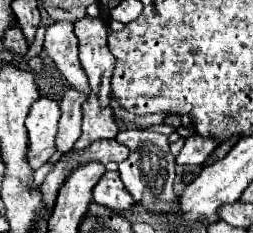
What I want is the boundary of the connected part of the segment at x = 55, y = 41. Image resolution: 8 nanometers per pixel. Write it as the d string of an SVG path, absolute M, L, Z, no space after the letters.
M51 23L45 31L43 51L53 59L69 85L89 95L89 83L77 57L77 37L73 33L73 23Z

